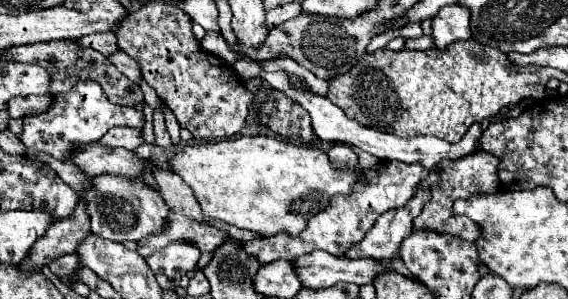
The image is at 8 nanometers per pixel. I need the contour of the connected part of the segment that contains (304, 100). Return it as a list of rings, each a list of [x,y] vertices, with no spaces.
[[[274,71],[274,73],[266,73],[266,83],[270,83],[270,87],[274,87],[276,91],[282,91],[286,97],[290,97],[294,103],[298,103],[300,107],[304,107],[310,117],[312,117],[312,129],[314,133],[322,139],[322,141],[340,141],[340,143],[352,143],[356,147],[360,147],[362,151],[368,151],[372,155],[376,155],[378,159],[396,159],[396,161],[404,161],[404,163],[422,163],[426,169],[432,169],[434,165],[438,165],[444,159],[460,159],[464,155],[470,155],[474,151],[480,149],[480,137],[482,137],[482,127],[480,123],[474,123],[466,135],[458,141],[458,143],[448,143],[444,139],[436,139],[436,137],[412,137],[412,139],[400,139],[396,135],[388,135],[388,133],[380,133],[376,129],[368,129],[352,119],[348,119],[344,115],[344,111],[340,107],[336,107],[328,97],[316,95],[308,89],[296,89],[290,83],[290,73],[286,71]]]

